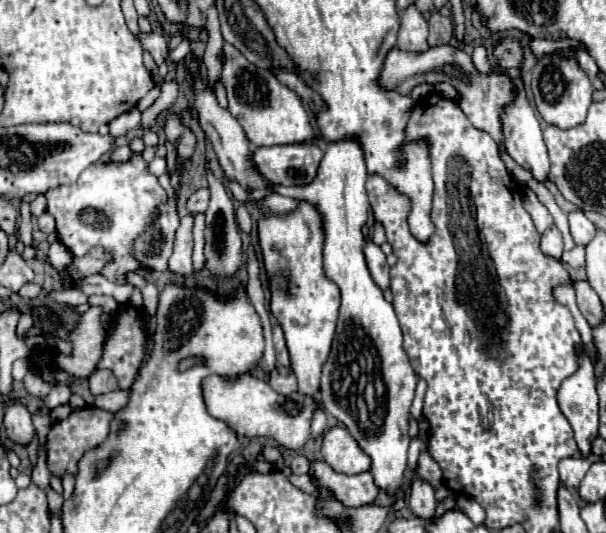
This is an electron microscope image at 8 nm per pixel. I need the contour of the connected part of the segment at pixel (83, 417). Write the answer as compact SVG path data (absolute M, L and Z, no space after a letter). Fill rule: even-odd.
M84 407L80 411L72 411L66 419L52 425L46 435L46 459L48 459L50 475L58 479L64 473L76 475L80 459L88 451L100 447L100 443L104 443L104 439L110 435L110 423L112 423L112 413L98 407Z

